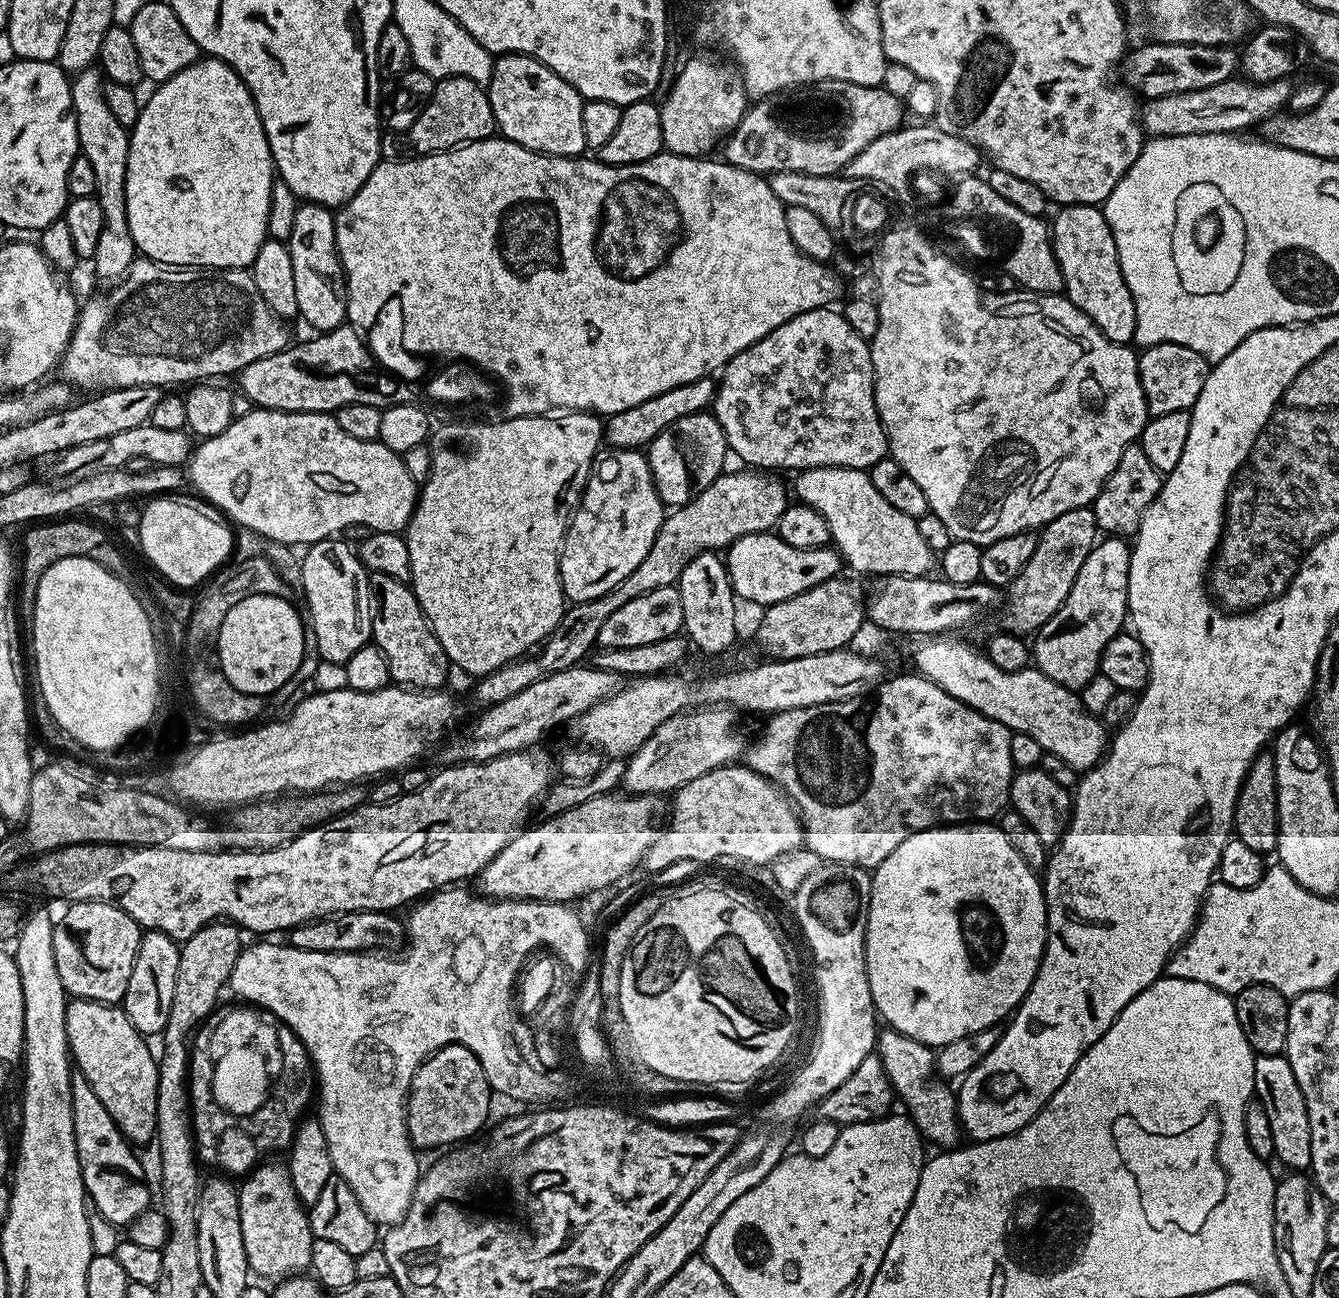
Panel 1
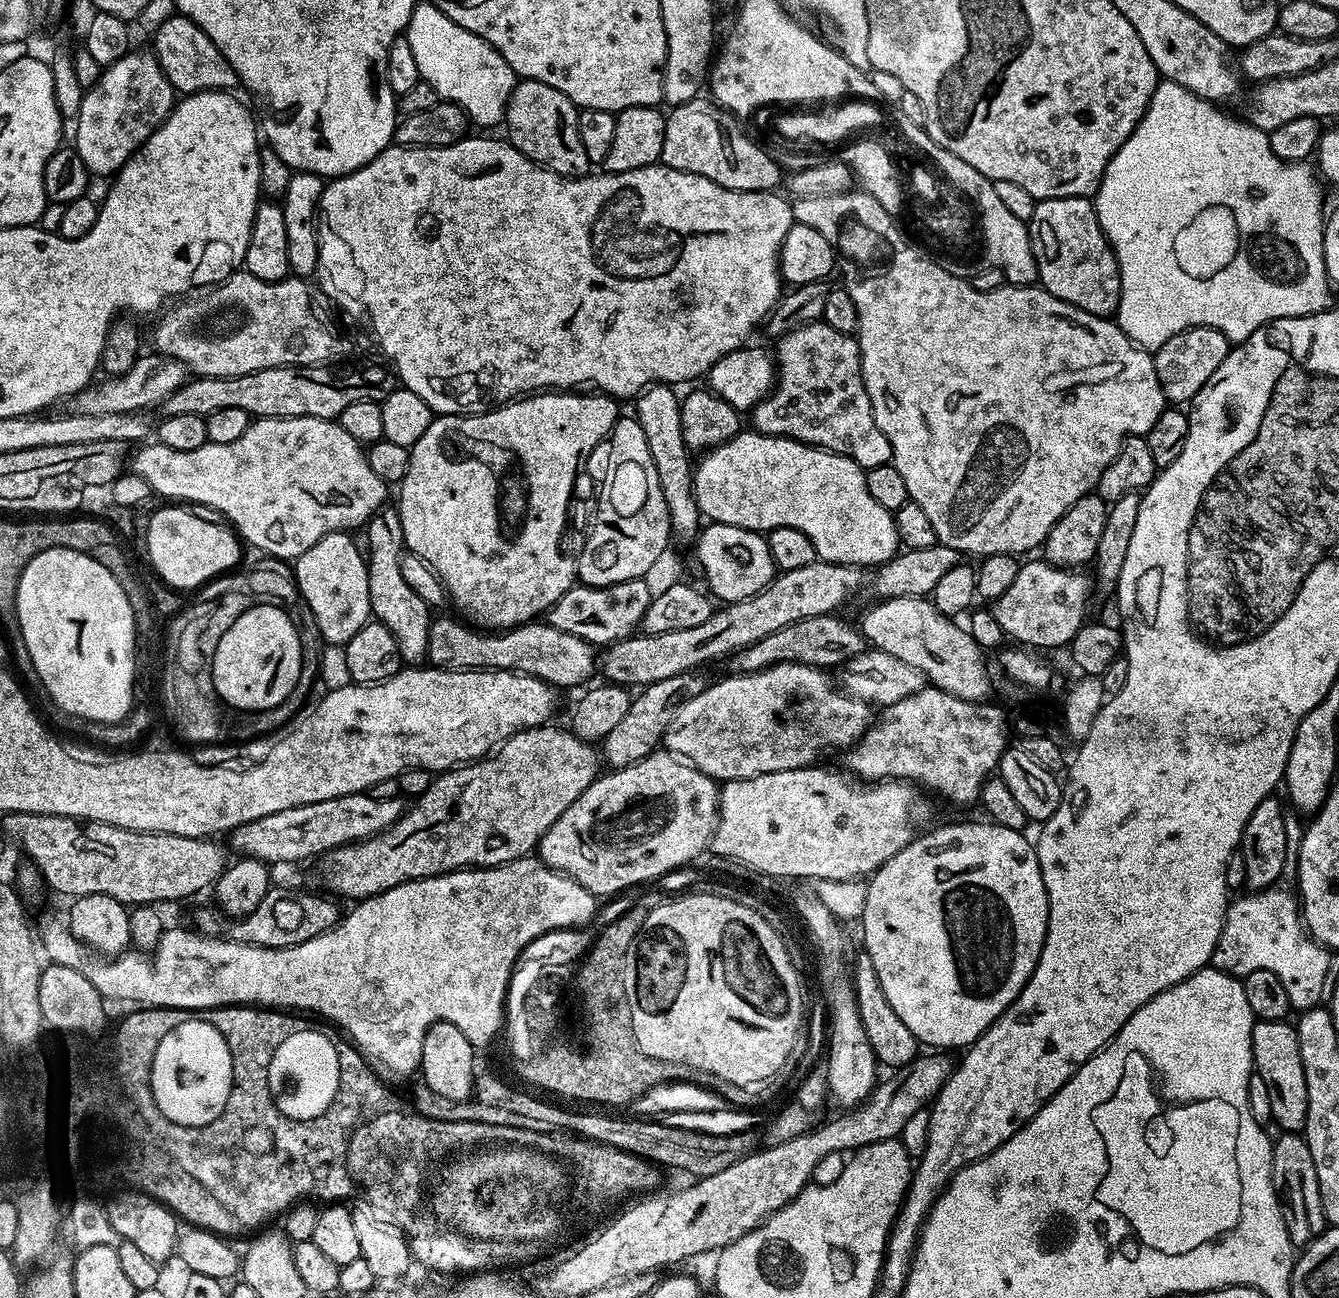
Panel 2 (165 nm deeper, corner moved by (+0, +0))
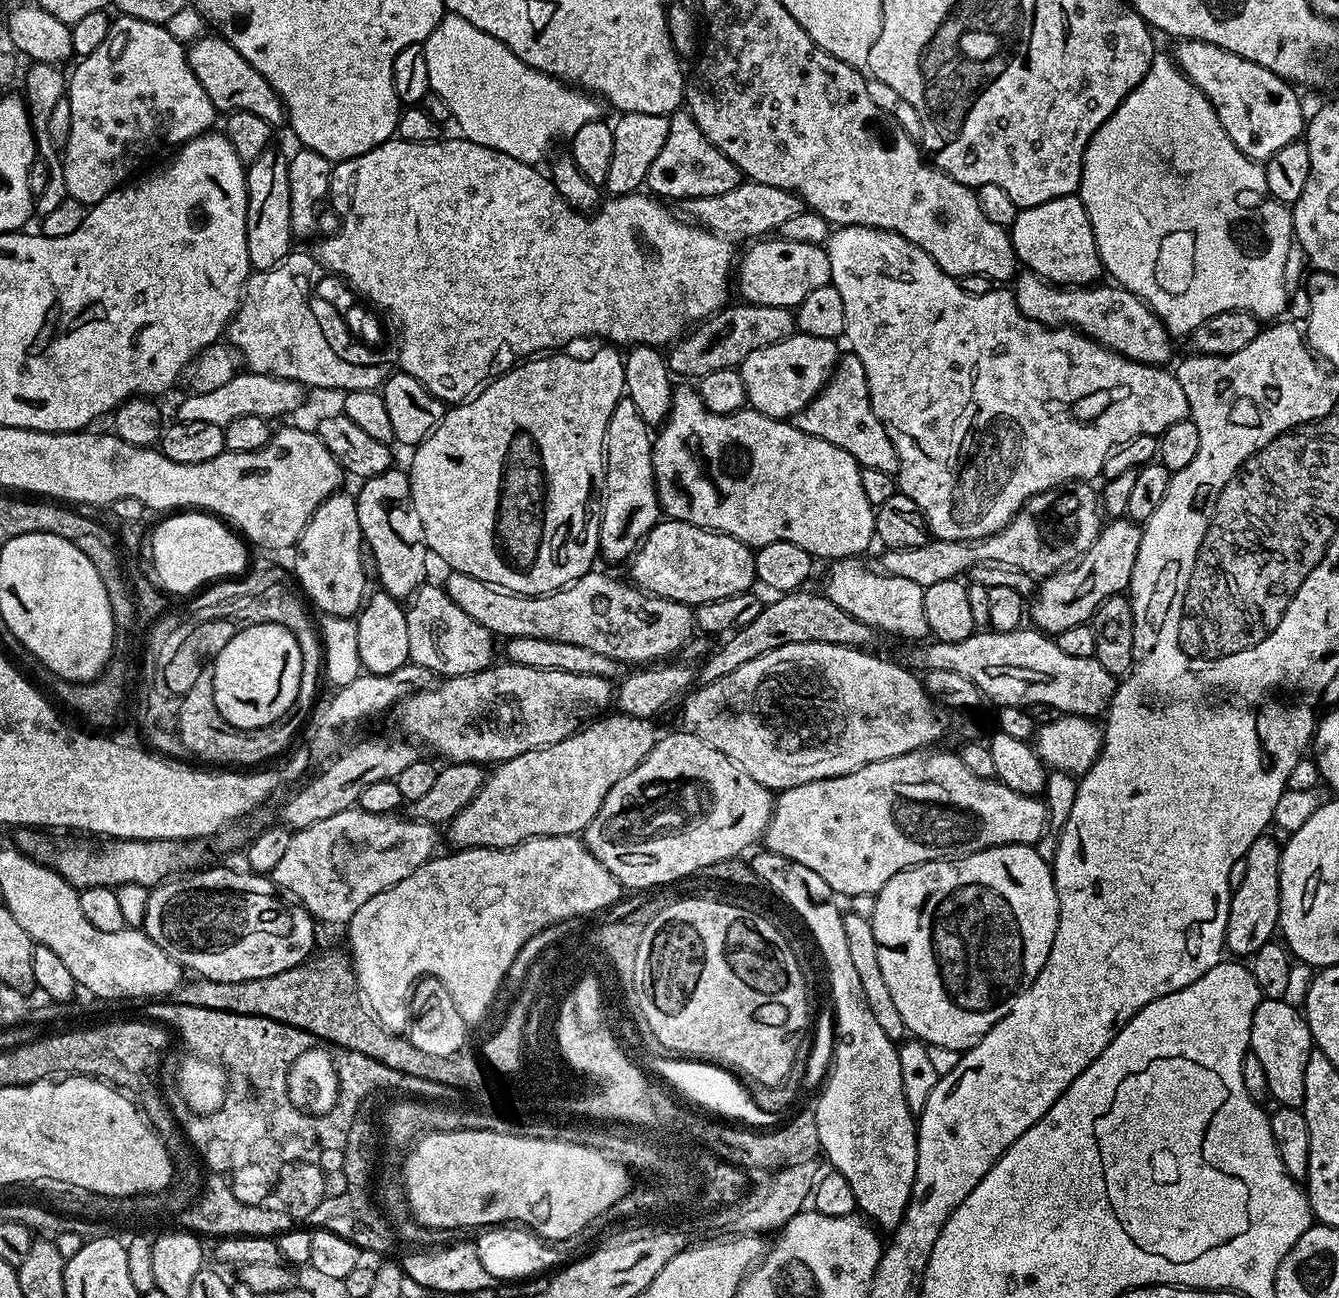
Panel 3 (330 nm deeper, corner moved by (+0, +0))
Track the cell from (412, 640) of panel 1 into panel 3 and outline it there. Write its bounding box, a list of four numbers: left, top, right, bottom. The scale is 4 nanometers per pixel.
[355,467,430,602]

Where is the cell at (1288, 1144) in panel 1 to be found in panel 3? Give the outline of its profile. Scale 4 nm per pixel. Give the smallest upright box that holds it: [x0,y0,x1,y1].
[1250,999,1314,1109]

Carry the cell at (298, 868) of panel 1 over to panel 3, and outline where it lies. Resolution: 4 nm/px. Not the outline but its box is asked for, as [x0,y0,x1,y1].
[447,714,658,849]

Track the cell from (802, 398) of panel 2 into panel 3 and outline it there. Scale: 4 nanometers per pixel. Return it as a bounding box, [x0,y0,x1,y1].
[794,355,900,474]

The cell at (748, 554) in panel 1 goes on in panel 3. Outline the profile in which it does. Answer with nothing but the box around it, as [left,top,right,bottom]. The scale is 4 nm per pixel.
[630,518,757,606]

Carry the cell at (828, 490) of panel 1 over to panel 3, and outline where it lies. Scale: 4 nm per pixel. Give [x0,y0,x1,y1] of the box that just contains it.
[652,387,876,562]

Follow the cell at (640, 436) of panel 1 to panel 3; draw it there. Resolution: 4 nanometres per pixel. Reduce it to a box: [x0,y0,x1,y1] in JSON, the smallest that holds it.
[738,334,838,421]

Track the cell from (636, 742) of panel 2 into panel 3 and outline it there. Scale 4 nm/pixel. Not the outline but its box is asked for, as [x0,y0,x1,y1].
[698,590,874,685]

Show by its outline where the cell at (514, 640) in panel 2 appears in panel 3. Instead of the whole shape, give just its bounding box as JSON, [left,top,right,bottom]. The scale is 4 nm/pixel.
[406,582,498,678]

